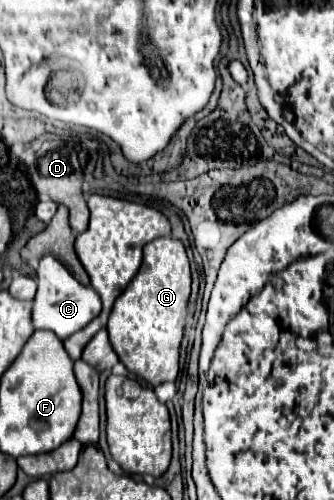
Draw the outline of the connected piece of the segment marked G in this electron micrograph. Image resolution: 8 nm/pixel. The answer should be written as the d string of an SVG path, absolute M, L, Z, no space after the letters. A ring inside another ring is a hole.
M157 238L143 248L143 264L109 316L109 340L125 368L151 386L173 382L179 374L179 348L185 330L191 272L185 246L177 238Z

